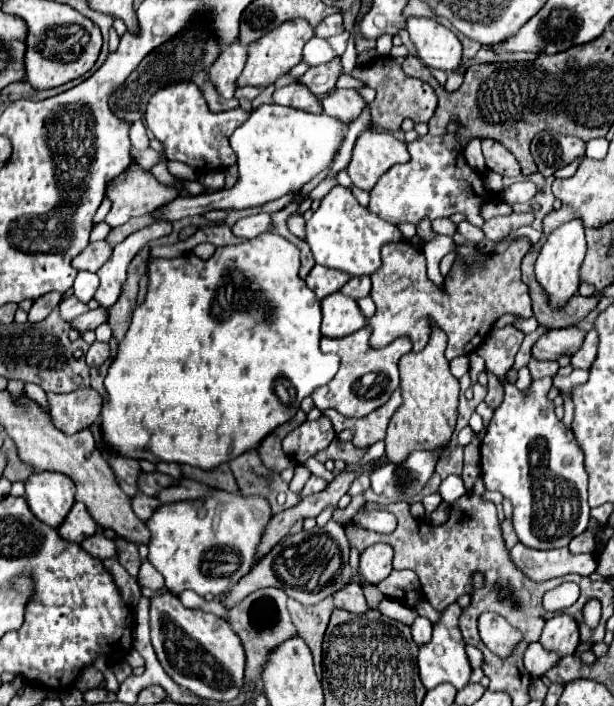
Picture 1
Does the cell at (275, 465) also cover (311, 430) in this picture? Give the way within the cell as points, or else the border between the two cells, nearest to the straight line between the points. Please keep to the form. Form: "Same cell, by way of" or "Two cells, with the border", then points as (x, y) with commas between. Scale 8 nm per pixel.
Two cells, with the border (296, 465), (283, 450), (282, 441), (288, 433), (291, 433), (296, 427), (307, 421)

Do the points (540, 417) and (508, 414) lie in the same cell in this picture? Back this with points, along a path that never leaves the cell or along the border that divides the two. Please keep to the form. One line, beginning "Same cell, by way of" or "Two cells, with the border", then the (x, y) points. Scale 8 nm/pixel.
Same cell, by way of (528, 428)

